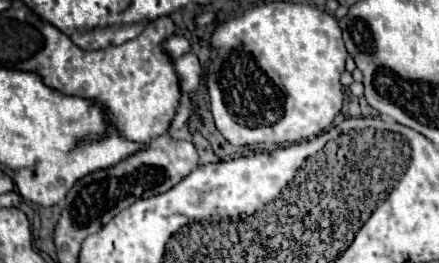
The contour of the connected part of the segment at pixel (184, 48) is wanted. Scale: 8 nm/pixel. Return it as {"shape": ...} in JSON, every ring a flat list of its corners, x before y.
{"shape":[[173,35,173,37,169,37,169,39,165,41,165,49,167,49,167,53,169,53,173,59,179,59,179,57,183,57,185,53,189,53,191,43,189,43,185,37]]}

